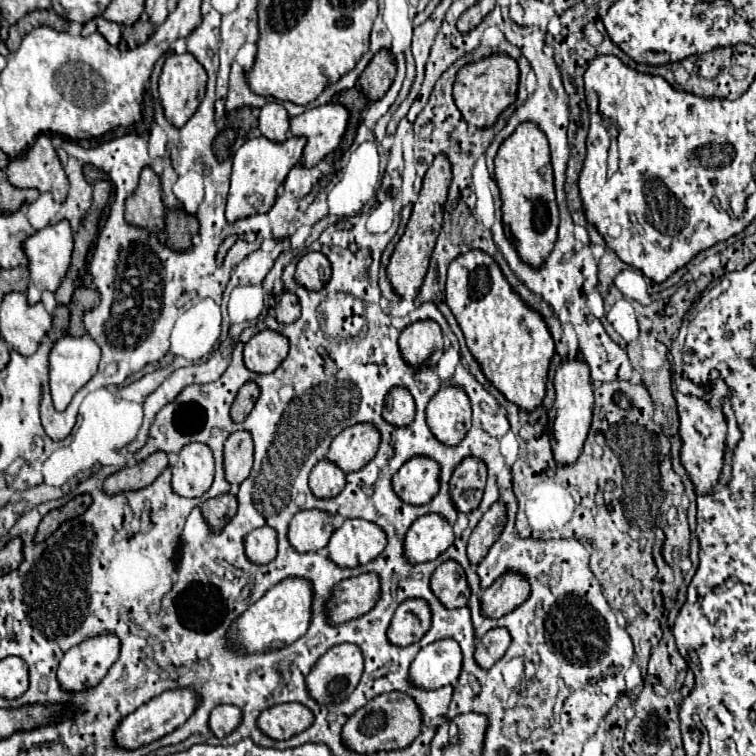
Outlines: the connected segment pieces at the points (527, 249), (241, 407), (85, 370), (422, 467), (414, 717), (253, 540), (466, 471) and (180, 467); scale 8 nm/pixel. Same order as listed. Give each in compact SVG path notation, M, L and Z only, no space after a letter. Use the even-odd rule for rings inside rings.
M522 123L498 149L494 165L496 183L502 195L504 229L520 259L532 269L540 269L554 249L558 231L558 207L546 135L534 123Z
M246 383L238 391L238 397L232 403L232 421L234 423L240 423L248 417L248 413L254 409L254 403L256 403L258 395L260 395L260 389L258 389L256 383Z
M64 335L62 339L54 343L54 349L50 353L50 389L52 389L54 407L58 411L66 409L74 393L96 375L98 363L100 363L100 349L98 349L98 343L90 335L82 335L82 337Z
M412 457L392 477L394 493L408 505L426 505L438 493L438 473L440 469L436 461L428 457Z
M396 691L392 693L384 693L374 697L368 705L364 705L362 709L358 709L342 727L342 743L356 753L362 755L370 755L370 753L380 753L380 751L392 751L392 749L404 749L406 745L410 745L422 727L422 715L420 709L416 707L416 703L408 697L408 695L400 695ZM374 717L378 719L378 725L374 723Z
M270 527L254 529L246 537L246 557L256 565L266 565L266 561L272 561L276 557L276 551L276 533Z
M474 457L464 459L452 473L450 479L450 497L454 507L468 515L482 501L486 485L486 465Z
M190 443L178 453L178 463L172 467L172 491L180 497L202 497L214 479L214 459L212 451L202 443Z

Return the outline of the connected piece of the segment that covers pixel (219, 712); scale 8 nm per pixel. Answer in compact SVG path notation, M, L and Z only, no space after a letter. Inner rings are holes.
M218 705L210 713L210 731L222 739L230 735L242 721L242 711L236 705Z

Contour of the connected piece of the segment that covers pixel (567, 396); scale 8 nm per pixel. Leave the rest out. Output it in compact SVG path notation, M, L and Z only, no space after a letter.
M580 359L566 361L556 369L556 401L552 407L552 413L556 413L552 423L552 437L554 437L554 459L558 465L572 465L578 461L584 449L584 441L588 437L588 429L592 423L592 407L594 407L594 395L592 395L592 383L590 383L590 371L588 365Z

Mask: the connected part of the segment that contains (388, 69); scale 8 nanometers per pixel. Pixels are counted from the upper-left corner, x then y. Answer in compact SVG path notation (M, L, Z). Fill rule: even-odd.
M378 51L372 61L368 63L368 67L364 69L364 73L360 75L360 87L364 91L364 95L368 97L368 101L380 101L386 91L390 89L392 81L396 75L396 65L390 57L388 51Z

